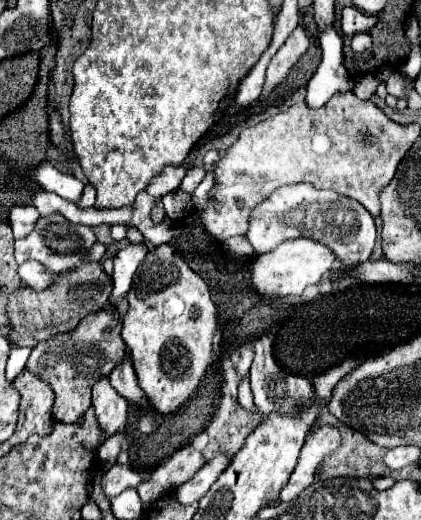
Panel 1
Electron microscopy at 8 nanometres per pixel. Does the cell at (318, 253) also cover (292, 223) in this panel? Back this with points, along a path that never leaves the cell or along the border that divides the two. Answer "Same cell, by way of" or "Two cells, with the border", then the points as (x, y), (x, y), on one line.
Two cells, with the border (255, 255), (268, 253), (276, 249), (277, 245), (289, 239), (304, 237), (316, 239), (329, 247), (329, 249), (332, 249), (340, 263)

